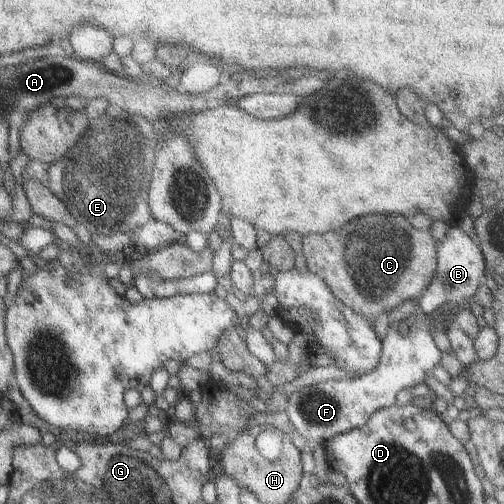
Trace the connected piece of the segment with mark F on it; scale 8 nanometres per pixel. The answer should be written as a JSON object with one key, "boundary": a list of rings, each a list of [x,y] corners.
{"boundary":[[[415,312],[409,318],[393,316],[387,326],[385,336],[381,341],[381,351],[379,363],[373,371],[363,375],[357,375],[351,379],[326,379],[325,381],[315,382],[315,384],[306,385],[300,390],[286,396],[285,415],[293,428],[294,432],[305,439],[308,445],[323,445],[327,440],[334,438],[340,433],[361,427],[369,416],[379,408],[395,404],[395,397],[399,391],[413,387],[424,382],[427,373],[431,372],[433,367],[440,360],[440,352],[435,347],[428,330],[428,320],[424,313]]]}

